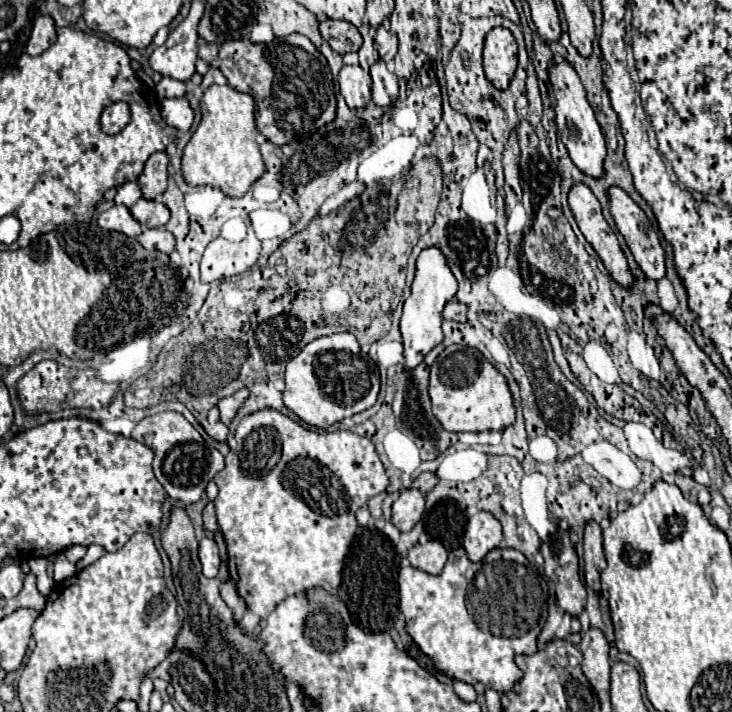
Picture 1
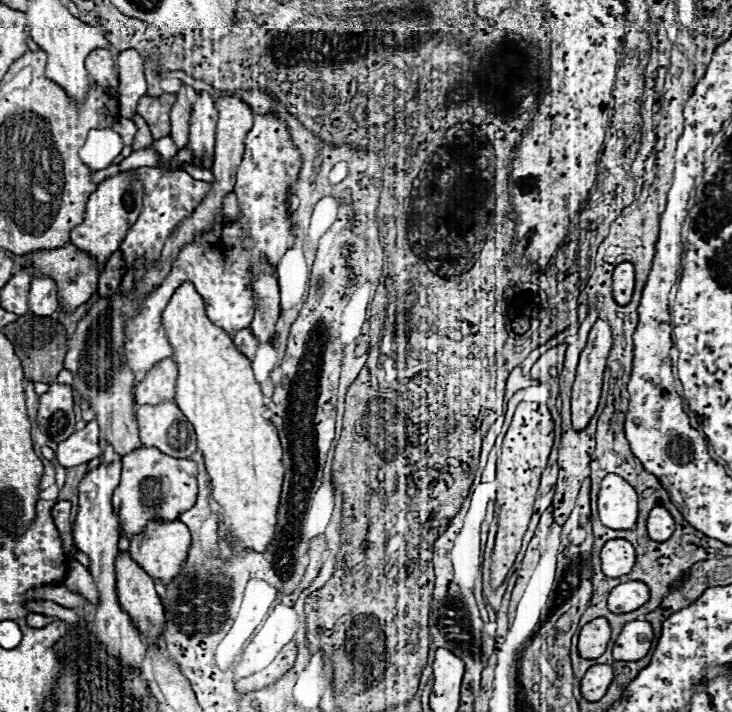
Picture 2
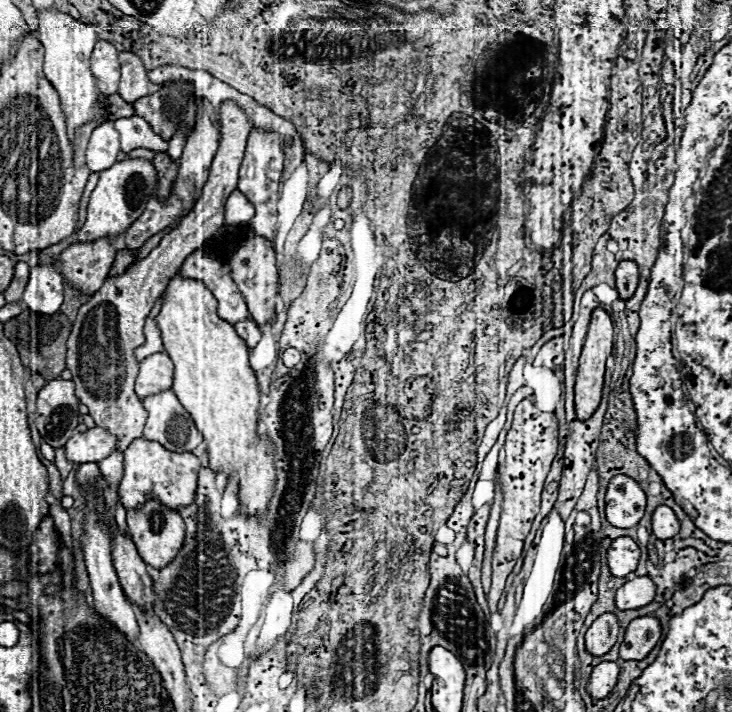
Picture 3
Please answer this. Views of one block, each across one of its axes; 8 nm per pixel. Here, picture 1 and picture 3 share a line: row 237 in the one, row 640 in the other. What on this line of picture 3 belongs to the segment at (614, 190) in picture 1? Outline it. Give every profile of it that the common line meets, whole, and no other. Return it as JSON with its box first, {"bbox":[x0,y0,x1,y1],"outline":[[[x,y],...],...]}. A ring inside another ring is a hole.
{"bbox":[618,616,660,660],"outline":[[[642,616],[630,622],[620,644],[618,656],[622,660],[642,660],[660,640],[660,624],[654,616]]]}

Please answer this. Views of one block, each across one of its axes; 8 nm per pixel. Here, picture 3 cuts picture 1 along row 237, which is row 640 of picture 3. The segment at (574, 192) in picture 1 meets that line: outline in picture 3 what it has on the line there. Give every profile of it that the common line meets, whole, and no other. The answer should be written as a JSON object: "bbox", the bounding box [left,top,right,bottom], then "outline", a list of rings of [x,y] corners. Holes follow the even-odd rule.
{"bbox":[584,612,618,656],"outline":[[[606,612],[598,616],[586,630],[584,634],[586,652],[590,652],[592,656],[604,656],[616,644],[616,638],[618,638],[618,618]]]}

